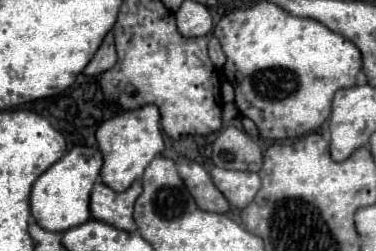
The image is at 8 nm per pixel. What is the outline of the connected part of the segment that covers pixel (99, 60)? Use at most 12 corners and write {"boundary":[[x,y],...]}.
{"boundary":[[108,32],[98,52],[84,68],[96,76],[116,64],[114,34]]}

